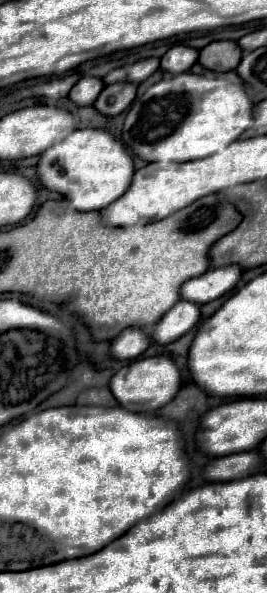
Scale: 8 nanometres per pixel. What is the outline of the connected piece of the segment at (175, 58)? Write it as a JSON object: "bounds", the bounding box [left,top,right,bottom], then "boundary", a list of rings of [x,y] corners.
{"bounds":[161,46,199,74],"boundary":[[[171,46],[165,56],[161,58],[161,70],[171,74],[183,74],[187,72],[199,58],[199,50],[189,46]]]}

